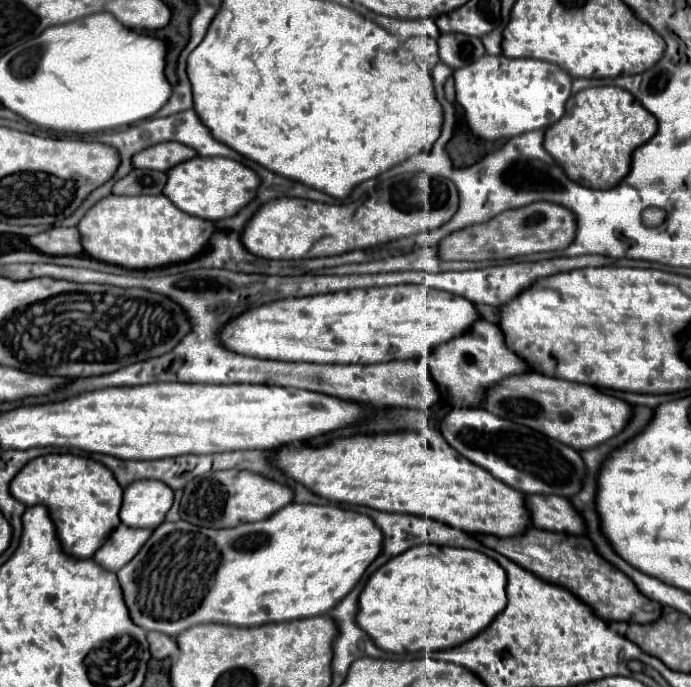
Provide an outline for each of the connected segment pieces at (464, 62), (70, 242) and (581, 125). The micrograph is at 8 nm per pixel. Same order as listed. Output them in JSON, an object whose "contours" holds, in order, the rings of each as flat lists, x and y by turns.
{"contours":[[[440,34,440,60,450,68,462,68,484,56,484,46,478,38,466,34]],[[54,226,36,236,30,236,30,244,36,250,52,256,78,256,82,252,78,230,64,226]],[[588,88,566,102,566,114,546,128,544,148,570,180,586,188,614,188,630,170,634,148,656,134,656,118,626,90]]]}

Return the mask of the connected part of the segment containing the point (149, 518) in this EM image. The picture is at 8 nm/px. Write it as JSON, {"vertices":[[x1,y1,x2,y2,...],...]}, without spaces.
{"vertices":[[156,480,132,482,124,490,124,502,120,508,122,524,130,528,156,528,164,522,170,510,174,492]]}

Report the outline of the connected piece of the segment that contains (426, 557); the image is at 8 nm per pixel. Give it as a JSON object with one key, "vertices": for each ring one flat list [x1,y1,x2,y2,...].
{"vertices":[[436,544,414,546,380,566,364,584,358,598,358,626,370,634,374,644,386,652,418,652,454,648,478,632,506,608,506,572,482,552,466,548,450,548]]}

